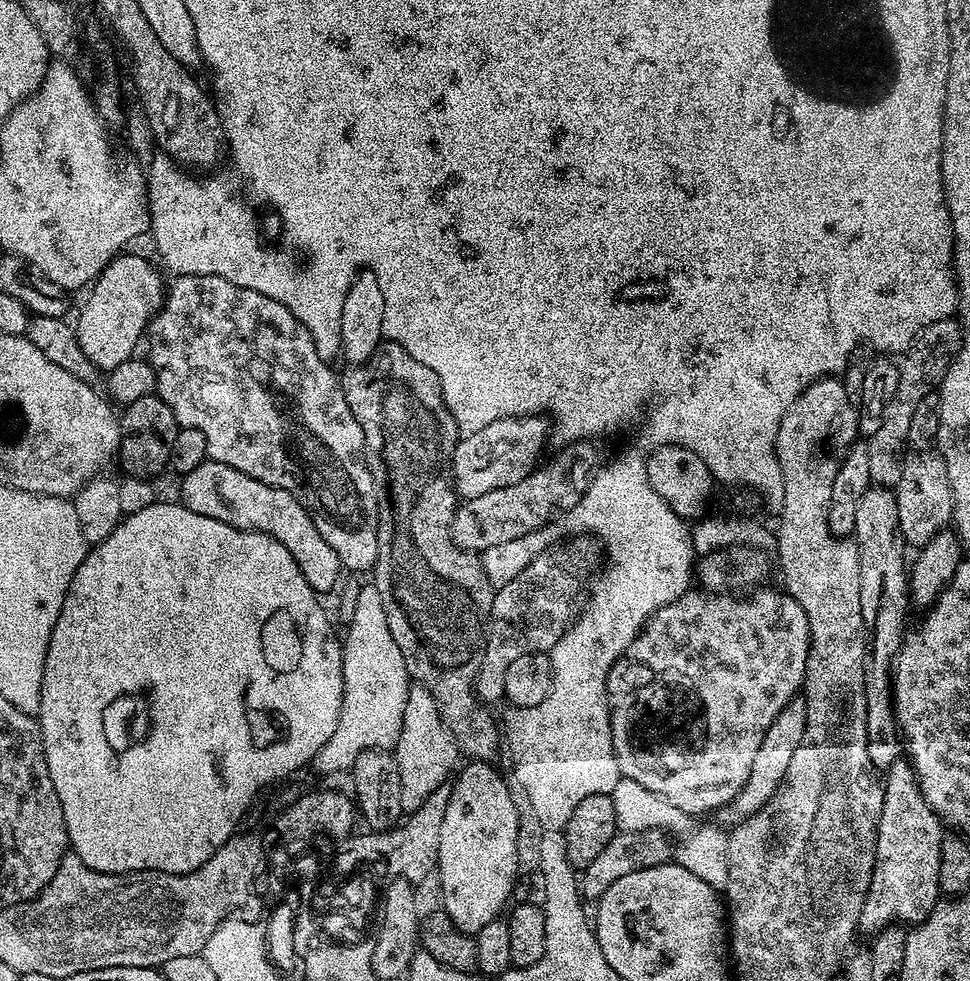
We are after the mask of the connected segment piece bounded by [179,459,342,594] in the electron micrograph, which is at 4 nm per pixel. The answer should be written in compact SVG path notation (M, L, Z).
M209 459L194 466L194 470L183 473L181 480L184 481L180 484L179 499L185 508L194 510L194 514L206 514L206 518L226 522L240 532L261 532L282 542L282 546L290 550L290 558L298 562L302 578L306 578L318 594L325 594L339 582L342 569L338 554L334 554L330 542L318 534L318 526L314 526L302 502L285 488L258 482L258 478L242 474L242 470L234 470L234 466Z

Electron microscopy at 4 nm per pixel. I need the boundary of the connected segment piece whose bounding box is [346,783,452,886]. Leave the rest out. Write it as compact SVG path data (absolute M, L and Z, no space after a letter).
M451 783L438 786L438 790L430 794L427 802L417 812L411 813L399 826L386 832L367 834L368 836L349 836L346 844L347 847L352 847L351 867L364 870L375 866L385 873L388 871L389 877L403 878L409 880L413 886L419 885L419 880L426 879L436 868L436 851L442 834L442 821L446 819L446 806L450 806L451 793Z

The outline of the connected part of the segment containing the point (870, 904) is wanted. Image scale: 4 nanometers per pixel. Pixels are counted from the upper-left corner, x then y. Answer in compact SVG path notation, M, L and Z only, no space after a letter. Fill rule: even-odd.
M897 758L883 777L884 801L882 814L878 822L878 838L876 839L876 861L872 871L872 881L866 894L866 902L862 902L859 931L861 933L875 934L884 928L896 925L915 926L932 913L941 899L940 883L938 882L938 862L942 842L946 835L945 825L935 810L928 805L916 781L916 772L907 759Z

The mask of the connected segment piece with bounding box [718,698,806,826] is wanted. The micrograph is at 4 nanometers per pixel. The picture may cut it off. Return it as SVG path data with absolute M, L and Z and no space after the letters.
M793 698L788 705L774 718L774 722L766 730L762 742L756 747L754 766L750 770L750 778L729 799L723 808L719 809L719 823L724 826L741 824L750 814L754 814L770 802L774 790L782 782L786 774L786 766L790 766L790 758L794 758L794 750L802 742L802 734L806 730L806 702L803 698Z

